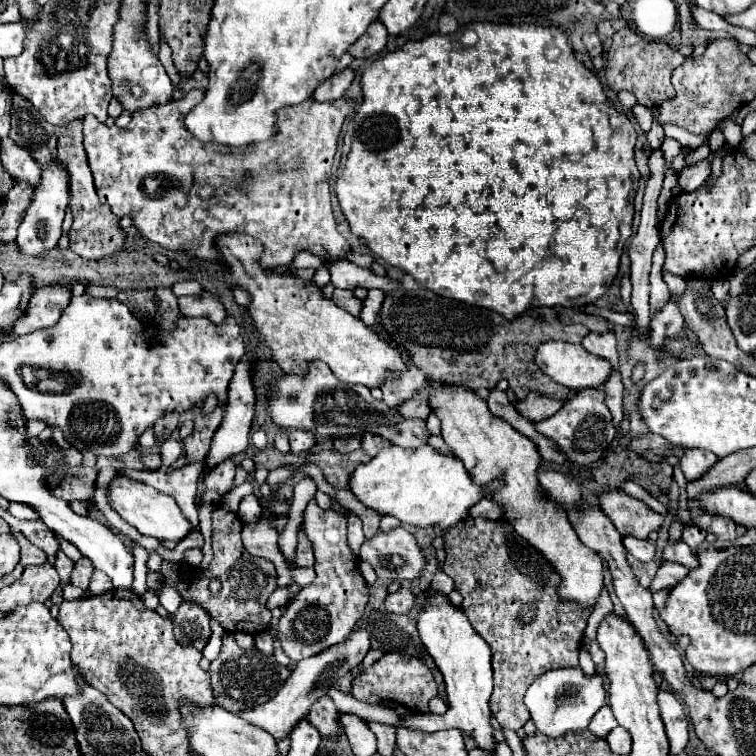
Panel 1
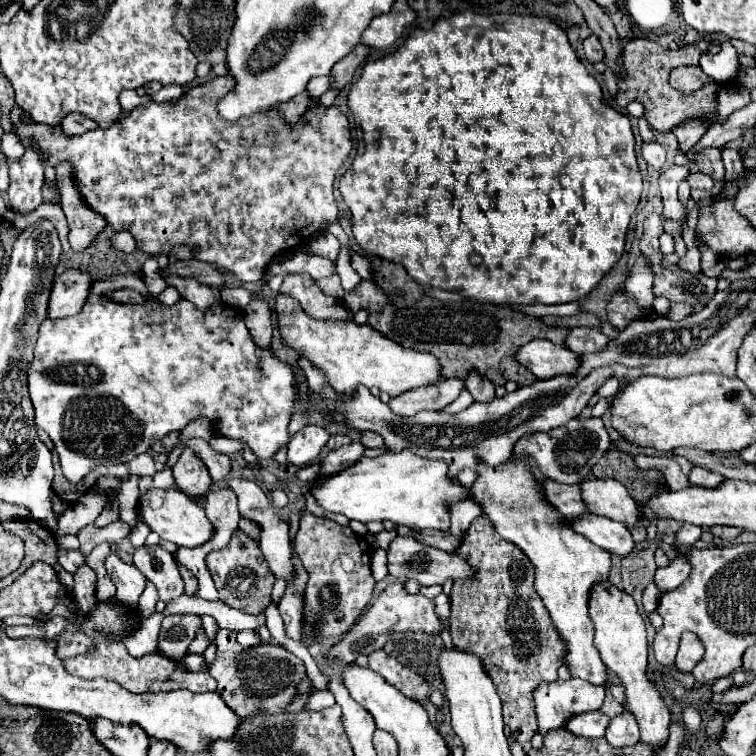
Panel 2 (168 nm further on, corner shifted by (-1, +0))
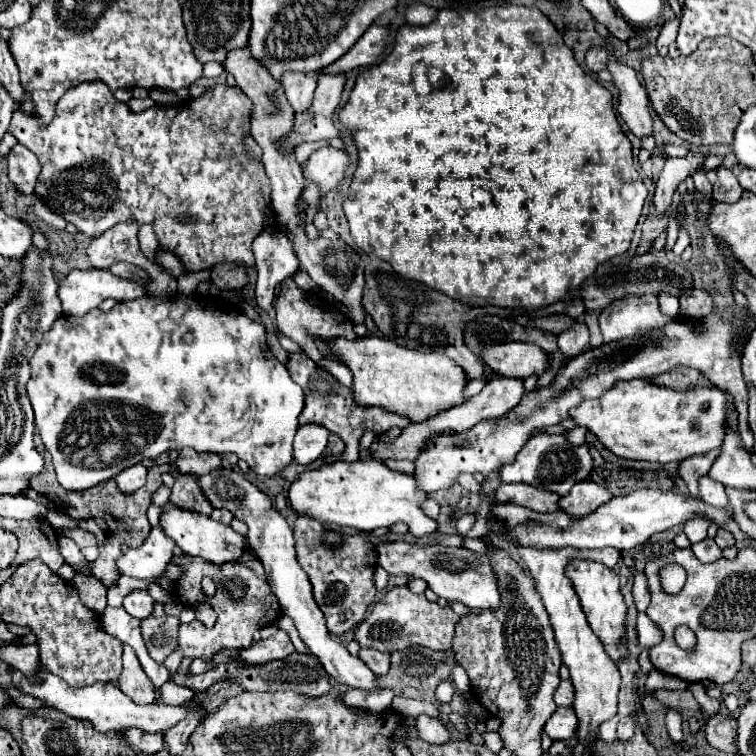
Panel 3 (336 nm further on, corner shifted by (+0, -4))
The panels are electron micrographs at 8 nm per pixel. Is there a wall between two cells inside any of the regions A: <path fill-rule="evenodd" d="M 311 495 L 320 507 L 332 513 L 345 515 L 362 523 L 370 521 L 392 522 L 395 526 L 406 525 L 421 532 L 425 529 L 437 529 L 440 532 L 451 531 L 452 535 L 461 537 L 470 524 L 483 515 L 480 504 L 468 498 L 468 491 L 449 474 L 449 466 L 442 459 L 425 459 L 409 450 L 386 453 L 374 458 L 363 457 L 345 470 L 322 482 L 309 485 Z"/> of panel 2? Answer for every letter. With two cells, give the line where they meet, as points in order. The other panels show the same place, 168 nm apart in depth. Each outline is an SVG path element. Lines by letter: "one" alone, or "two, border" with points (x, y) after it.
A: two, border (467, 498), (454, 503), (449, 508), (450, 530)

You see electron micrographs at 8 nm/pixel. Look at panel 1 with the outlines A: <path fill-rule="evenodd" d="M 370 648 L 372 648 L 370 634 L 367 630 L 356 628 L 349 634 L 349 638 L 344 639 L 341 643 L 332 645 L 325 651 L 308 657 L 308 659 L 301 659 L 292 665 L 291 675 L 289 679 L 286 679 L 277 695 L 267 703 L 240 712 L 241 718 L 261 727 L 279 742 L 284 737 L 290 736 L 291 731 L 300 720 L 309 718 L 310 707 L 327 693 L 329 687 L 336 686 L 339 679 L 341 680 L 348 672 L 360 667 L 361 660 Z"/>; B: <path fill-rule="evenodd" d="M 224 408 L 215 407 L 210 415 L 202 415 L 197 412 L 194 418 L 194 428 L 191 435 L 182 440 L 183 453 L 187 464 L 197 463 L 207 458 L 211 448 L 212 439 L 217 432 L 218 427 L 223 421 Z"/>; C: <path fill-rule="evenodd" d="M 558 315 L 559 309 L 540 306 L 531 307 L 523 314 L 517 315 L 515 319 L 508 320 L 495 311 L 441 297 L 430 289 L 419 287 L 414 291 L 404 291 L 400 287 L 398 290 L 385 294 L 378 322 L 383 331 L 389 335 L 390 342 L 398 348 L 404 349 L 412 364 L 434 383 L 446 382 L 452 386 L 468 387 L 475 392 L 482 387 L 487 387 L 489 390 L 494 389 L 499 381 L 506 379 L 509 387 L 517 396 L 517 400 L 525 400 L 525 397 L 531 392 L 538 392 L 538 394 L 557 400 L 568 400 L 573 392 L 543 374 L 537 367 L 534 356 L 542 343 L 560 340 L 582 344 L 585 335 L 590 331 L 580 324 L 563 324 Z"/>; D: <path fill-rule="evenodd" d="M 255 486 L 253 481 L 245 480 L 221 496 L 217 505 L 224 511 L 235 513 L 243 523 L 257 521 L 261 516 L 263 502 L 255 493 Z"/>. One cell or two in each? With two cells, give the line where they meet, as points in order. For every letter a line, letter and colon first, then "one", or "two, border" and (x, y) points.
A: one
B: one
C: one
D: two, border (254, 493), (248, 494), (240, 502), (237, 513)

